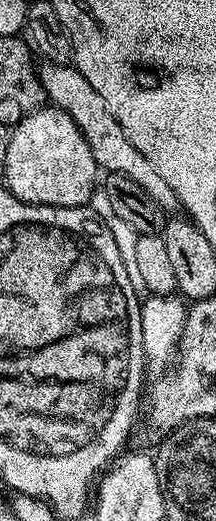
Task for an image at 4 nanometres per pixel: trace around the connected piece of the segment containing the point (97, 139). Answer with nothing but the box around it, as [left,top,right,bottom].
[38,64,181,212]

